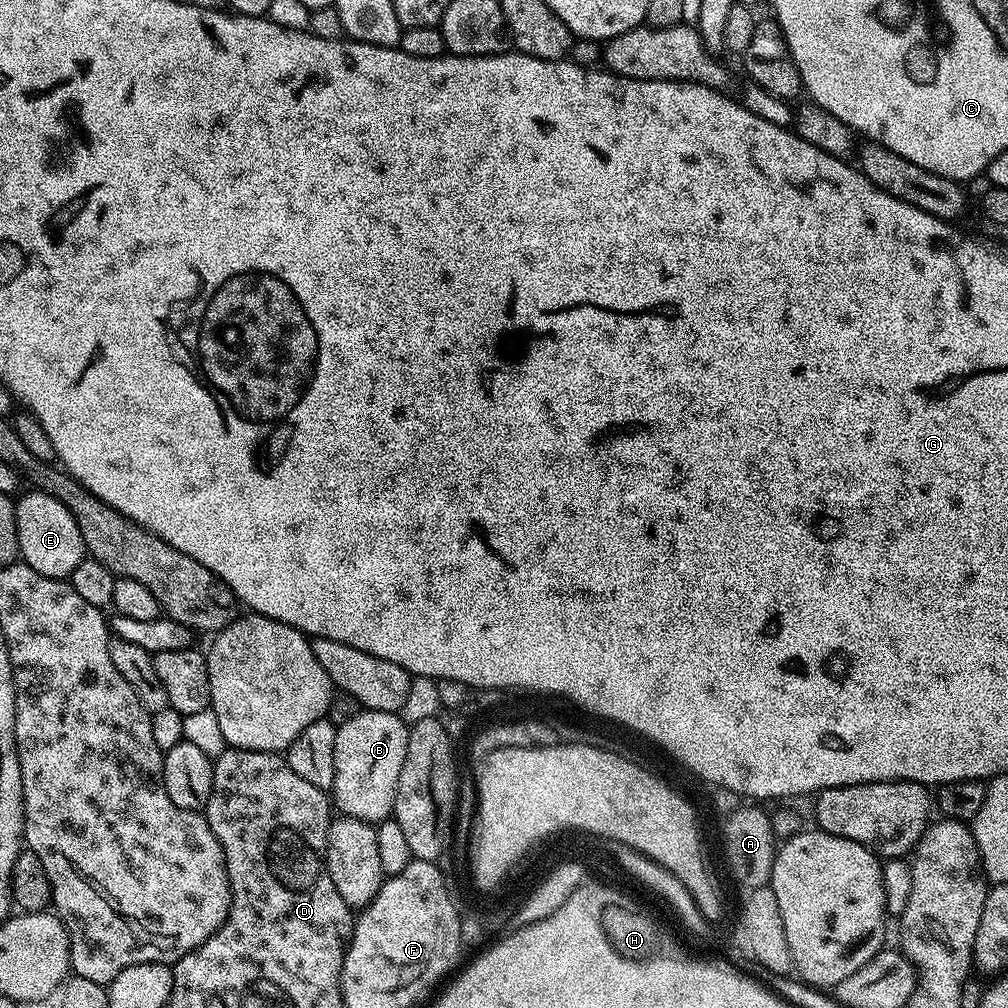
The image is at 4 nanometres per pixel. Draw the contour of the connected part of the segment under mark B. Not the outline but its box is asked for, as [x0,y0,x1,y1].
[330,710,409,826]

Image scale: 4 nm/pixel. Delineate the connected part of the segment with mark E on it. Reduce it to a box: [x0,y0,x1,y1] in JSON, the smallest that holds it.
[15,490,86,580]

